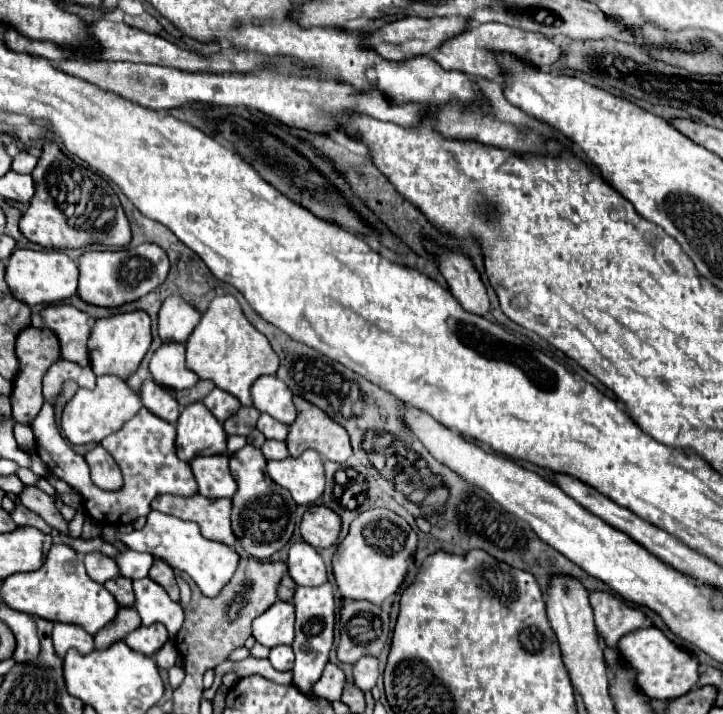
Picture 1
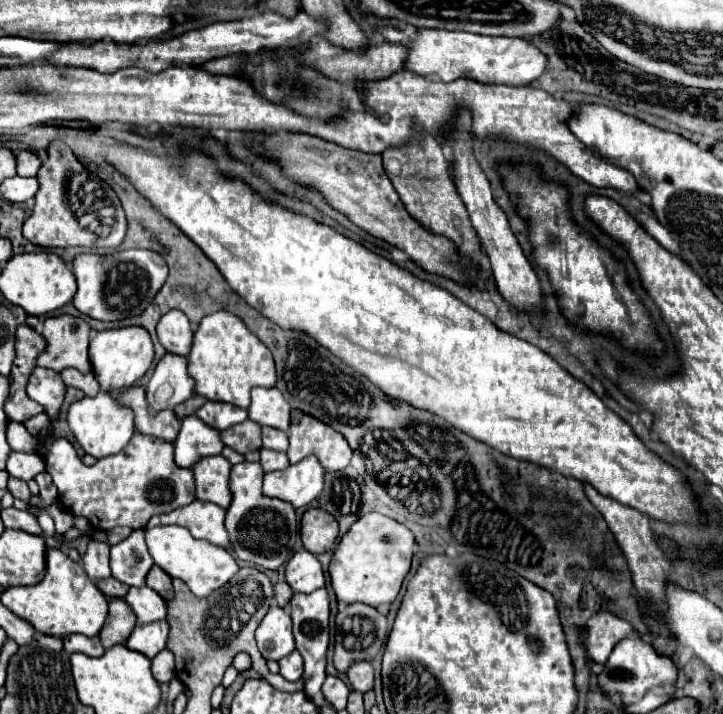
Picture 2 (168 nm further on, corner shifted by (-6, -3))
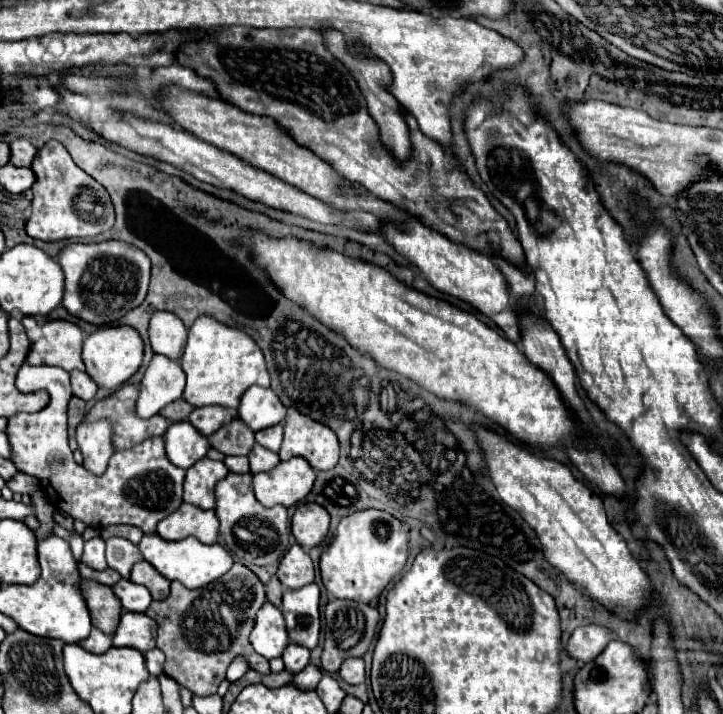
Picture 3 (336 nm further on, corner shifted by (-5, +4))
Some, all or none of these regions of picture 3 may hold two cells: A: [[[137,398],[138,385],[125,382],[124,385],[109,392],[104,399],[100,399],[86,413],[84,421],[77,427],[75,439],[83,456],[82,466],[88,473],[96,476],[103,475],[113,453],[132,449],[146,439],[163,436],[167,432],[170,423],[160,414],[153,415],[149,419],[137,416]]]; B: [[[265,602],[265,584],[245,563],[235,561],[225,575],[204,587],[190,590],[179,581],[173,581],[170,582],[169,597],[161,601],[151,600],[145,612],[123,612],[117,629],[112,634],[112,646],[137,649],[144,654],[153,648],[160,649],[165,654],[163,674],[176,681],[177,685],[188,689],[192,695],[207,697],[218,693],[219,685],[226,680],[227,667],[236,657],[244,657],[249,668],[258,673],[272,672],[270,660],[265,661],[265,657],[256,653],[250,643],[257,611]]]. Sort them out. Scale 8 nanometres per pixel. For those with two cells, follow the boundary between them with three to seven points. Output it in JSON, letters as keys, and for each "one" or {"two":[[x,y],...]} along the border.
{"A":{"two":[[84,420],[95,421],[101,418],[105,419],[110,426],[110,438],[115,451]]},"B":{"two":[[144,613],[147,613],[156,622],[156,647]]}}

